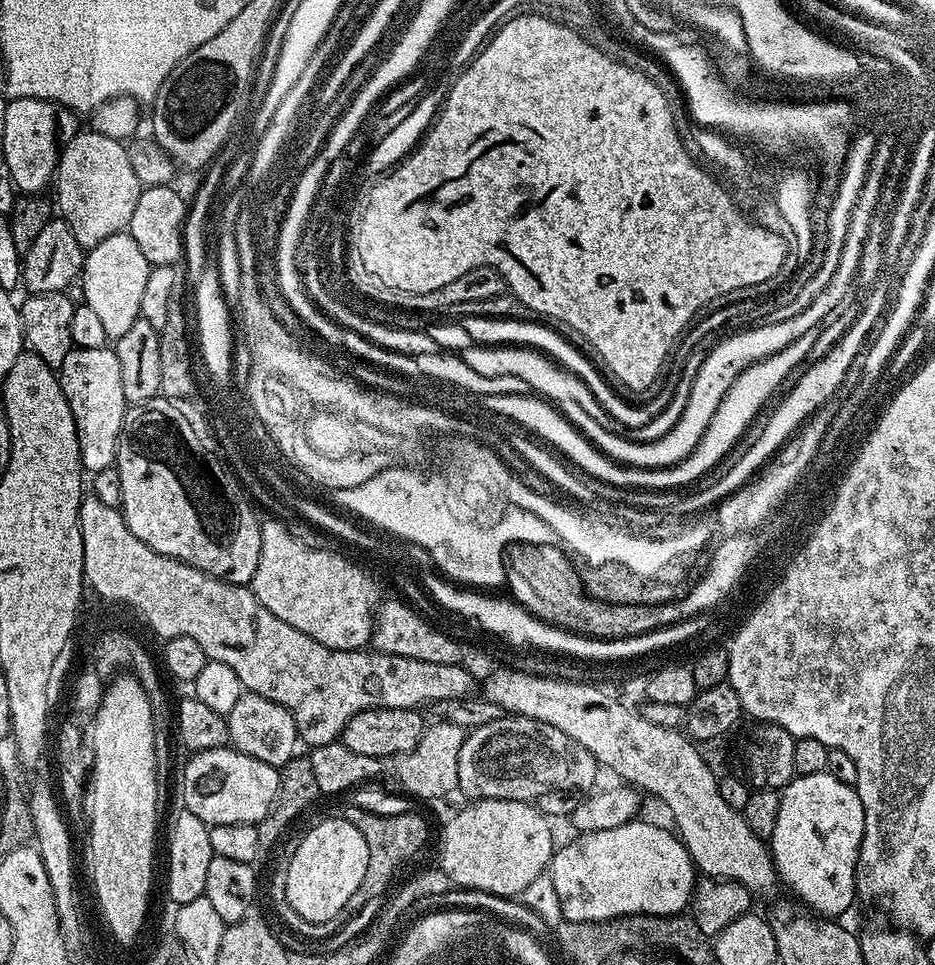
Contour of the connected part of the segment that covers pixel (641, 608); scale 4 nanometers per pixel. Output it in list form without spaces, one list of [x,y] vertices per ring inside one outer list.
[[[512,544],[504,550],[504,584],[512,591],[508,591],[511,599],[530,615],[554,627],[590,639],[630,639],[669,627],[680,620],[688,620],[700,613],[707,613],[708,605],[716,600],[716,592],[724,592],[724,584],[732,584],[732,576],[720,576],[720,564],[716,564],[716,572],[711,572],[711,577],[706,582],[697,583],[696,589],[686,593],[681,600],[669,599],[652,605],[616,605],[589,596],[581,580],[581,573],[568,558],[570,559],[569,553],[560,546],[530,549]]]

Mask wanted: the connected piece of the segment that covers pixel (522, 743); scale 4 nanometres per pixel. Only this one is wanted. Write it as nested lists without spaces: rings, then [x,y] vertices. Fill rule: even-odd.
[[[511,714],[471,729],[458,754],[459,791],[472,800],[528,800],[543,792],[580,794],[583,788],[591,789],[598,765],[590,750],[575,746],[556,748],[556,740],[554,726]]]

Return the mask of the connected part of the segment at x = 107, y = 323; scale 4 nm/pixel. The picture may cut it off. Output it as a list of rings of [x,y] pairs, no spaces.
[[[127,230],[110,234],[110,238],[98,242],[98,246],[87,249],[82,273],[82,300],[95,310],[109,338],[126,334],[126,330],[130,330],[130,326],[140,319],[146,278],[150,278],[150,265],[142,255],[138,242],[134,242]]]

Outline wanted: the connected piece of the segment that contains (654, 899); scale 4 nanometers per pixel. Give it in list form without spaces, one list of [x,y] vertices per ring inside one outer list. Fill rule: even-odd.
[[[637,818],[626,822],[622,826],[614,826],[611,830],[582,832],[573,835],[573,837],[573,840],[569,844],[564,844],[561,848],[559,845],[553,851],[550,865],[550,875],[554,882],[554,891],[558,893],[558,902],[560,903],[560,915],[564,920],[578,922],[579,924],[597,924],[598,922],[606,922],[607,920],[617,920],[623,916],[678,916],[691,905],[698,883],[698,873],[696,865],[692,863],[683,840],[680,839],[675,831],[669,830],[667,832],[660,824],[647,824],[643,818]]]

